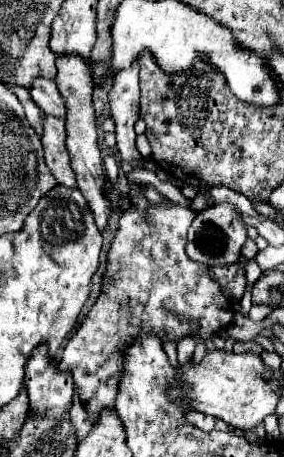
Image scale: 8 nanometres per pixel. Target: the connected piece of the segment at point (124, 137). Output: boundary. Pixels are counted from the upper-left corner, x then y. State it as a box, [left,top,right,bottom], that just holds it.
[110,63,144,169]

